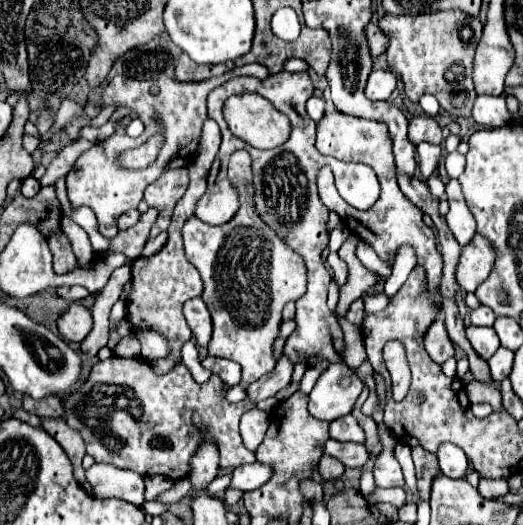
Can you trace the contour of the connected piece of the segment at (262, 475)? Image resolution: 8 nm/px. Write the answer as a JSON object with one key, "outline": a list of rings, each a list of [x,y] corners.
{"outline":[[[251,463],[251,465],[241,465],[233,469],[231,473],[231,483],[229,489],[239,489],[239,491],[251,491],[261,487],[269,477],[271,477],[271,467],[263,463]]]}

